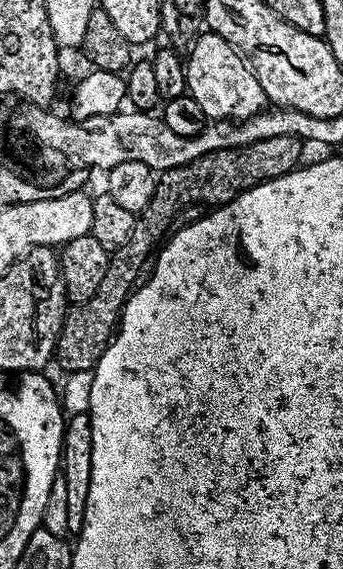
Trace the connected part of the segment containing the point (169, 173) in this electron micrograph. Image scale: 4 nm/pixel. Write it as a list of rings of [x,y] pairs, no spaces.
[[[271,136],[268,140],[256,140],[256,144],[248,144],[244,148],[208,152],[188,164],[180,164],[180,168],[161,171],[158,174],[156,192],[152,192],[152,200],[148,200],[148,208],[144,208],[142,213],[135,217],[132,236],[128,236],[128,244],[111,253],[108,272],[104,272],[104,280],[96,291],[96,296],[92,296],[92,300],[71,305],[67,309],[66,319],[60,328],[56,351],[56,362],[63,366],[63,371],[93,370],[100,356],[104,356],[104,352],[114,341],[115,333],[121,323],[126,299],[139,285],[152,255],[159,249],[163,239],[171,233],[175,225],[174,217],[181,210],[186,210],[189,206],[206,206],[202,208],[223,206],[236,196],[268,180],[276,180],[298,169],[303,161],[302,149],[304,143],[296,136]]]

